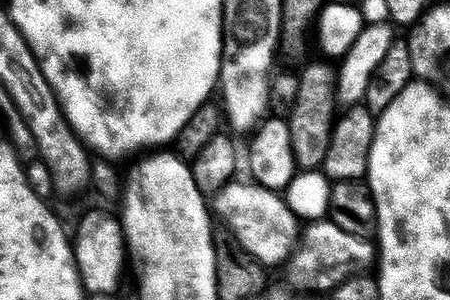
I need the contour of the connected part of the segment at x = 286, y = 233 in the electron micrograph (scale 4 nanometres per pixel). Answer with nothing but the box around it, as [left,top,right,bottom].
[215,180,303,266]

